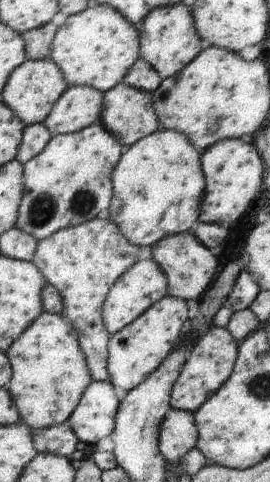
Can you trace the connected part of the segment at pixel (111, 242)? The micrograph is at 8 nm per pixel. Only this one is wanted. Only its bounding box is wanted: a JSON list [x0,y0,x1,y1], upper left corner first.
[33,218,141,382]

